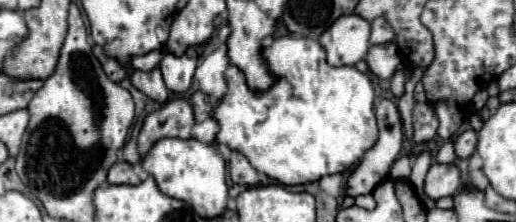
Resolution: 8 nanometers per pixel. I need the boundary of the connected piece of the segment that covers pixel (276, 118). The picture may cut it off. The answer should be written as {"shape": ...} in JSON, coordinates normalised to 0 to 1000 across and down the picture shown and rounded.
{"shape":[[[545,162],[545,171],[533,171],[533,189],[514,216],[514,261],[521,279],[521,306],[533,342],[541,342],[537,378],[529,378],[529,396],[521,396],[517,414],[486,414],[475,378],[475,342],[463,306],[455,297],[444,297],[440,315],[440,423],[436,441],[424,459],[424,477],[417,486],[417,541],[424,550],[424,604],[421,604],[421,640],[432,649],[432,658],[444,658],[448,676],[459,676],[467,685],[471,703],[479,703],[479,721],[490,739],[490,757],[498,775],[510,775],[517,784],[521,802],[529,811],[541,811],[545,829],[552,838],[572,838],[572,829],[599,829],[599,820],[614,820],[618,802],[626,793],[638,793],[638,784],[661,784],[661,775],[672,775],[680,766],[696,721],[700,703],[727,649],[731,631],[731,559],[727,559],[727,505],[723,505],[723,450],[727,450],[727,405],[723,405],[723,378],[715,360],[711,333],[696,324],[688,297],[665,297],[665,306],[649,306],[649,297],[638,297],[634,270],[630,270],[630,225],[626,207],[614,189],[614,180],[599,180],[599,171],[576,171],[576,162]]]}

